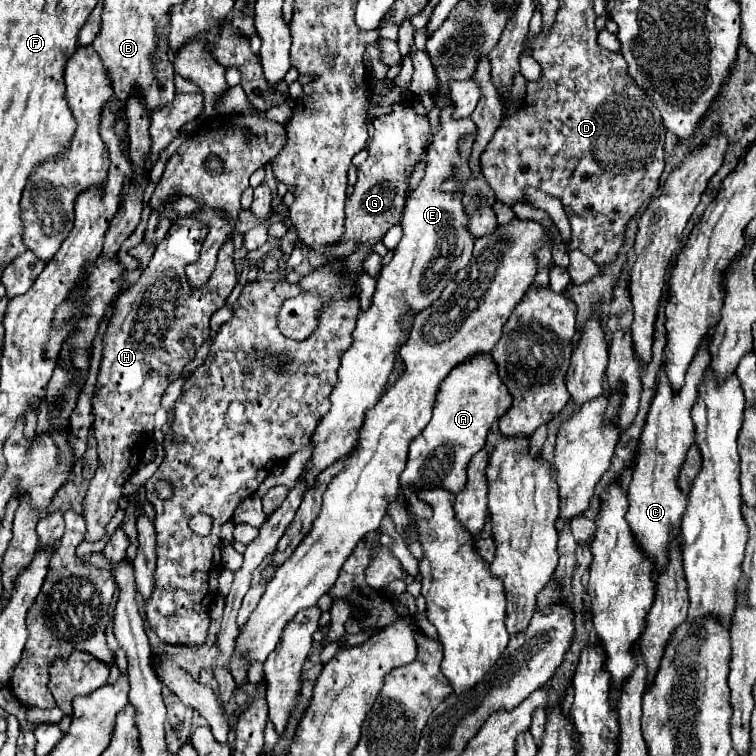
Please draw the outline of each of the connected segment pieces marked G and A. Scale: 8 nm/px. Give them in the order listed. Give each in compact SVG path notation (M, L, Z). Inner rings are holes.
M394 102L390 114L374 118L374 128L376 130L368 148L368 158L358 166L358 182L354 186L354 194L346 200L346 232L344 242L340 242L340 250L336 250L340 258L354 254L360 244L374 246L394 224L400 222L408 196L410 174L420 162L432 132L428 116L416 114L412 102Z
M476 354L474 358L468 358L468 362L460 362L460 366L454 366L450 374L440 384L440 390L436 392L436 400L432 406L432 420L422 430L420 436L416 436L410 442L410 454L406 470L400 478L402 496L406 500L406 510L410 516L428 518L430 506L422 500L418 500L412 490L408 490L410 484L416 484L420 488L446 488L454 494L458 494L466 484L466 466L470 458L484 448L490 428L496 424L496 420L512 406L512 396L504 382L498 376L498 366L492 360L492 354Z

